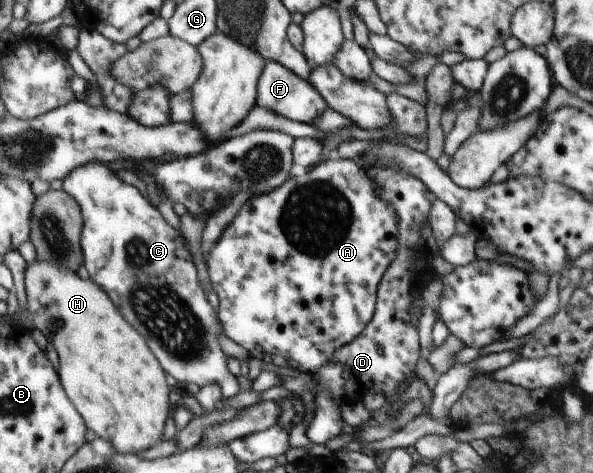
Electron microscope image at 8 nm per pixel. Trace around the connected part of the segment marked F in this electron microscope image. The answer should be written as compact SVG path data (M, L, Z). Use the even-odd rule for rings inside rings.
M268 61L263 66L262 76L258 80L256 104L271 110L284 118L303 123L314 122L327 108L327 103L306 79L301 79L279 62Z

